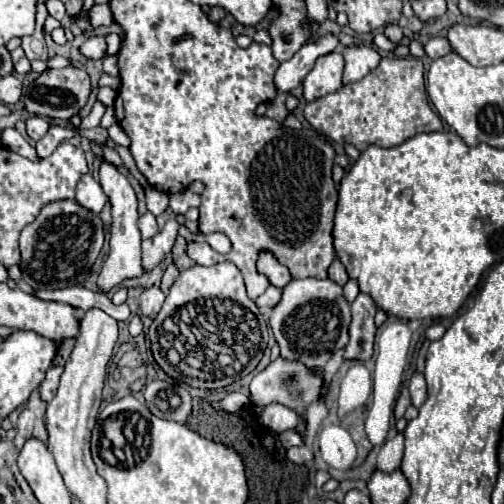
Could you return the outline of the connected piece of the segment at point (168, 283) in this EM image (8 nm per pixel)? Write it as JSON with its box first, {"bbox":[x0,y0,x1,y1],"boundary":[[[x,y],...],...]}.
{"bbox":[161,264,179,294],"boundary":[[[169,264],[167,268],[165,268],[165,272],[163,272],[163,282],[161,282],[161,290],[167,294],[169,292],[169,288],[173,286],[173,282],[177,280],[177,276],[179,276],[179,270],[175,268],[175,264]]]}

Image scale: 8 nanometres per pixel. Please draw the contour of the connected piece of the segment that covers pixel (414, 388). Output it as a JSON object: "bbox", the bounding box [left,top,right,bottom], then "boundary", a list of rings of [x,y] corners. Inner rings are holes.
{"bbox":[409,374,427,408],"boundary":[[[413,374],[413,378],[409,380],[409,394],[411,394],[411,402],[415,408],[419,408],[425,400],[427,400],[427,388],[425,388],[425,378],[423,374]]]}

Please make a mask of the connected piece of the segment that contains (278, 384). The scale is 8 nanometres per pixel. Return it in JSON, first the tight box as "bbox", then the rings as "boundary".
{"bbox":[251,358,325,410],"boundary":[[[277,358],[251,380],[251,402],[255,402],[257,406],[279,402],[295,410],[305,410],[313,400],[317,400],[323,394],[325,394],[323,380],[317,374],[309,372],[301,362],[293,362],[293,360]]]}

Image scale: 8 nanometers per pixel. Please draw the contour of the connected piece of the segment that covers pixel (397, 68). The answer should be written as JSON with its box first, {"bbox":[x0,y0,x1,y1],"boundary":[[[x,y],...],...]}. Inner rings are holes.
{"bbox":[305,56,443,148],"boundary":[[[385,56],[363,80],[309,102],[305,106],[305,120],[319,134],[339,144],[353,144],[355,148],[367,148],[369,144],[391,148],[403,144],[415,134],[443,130],[443,122],[433,112],[423,86],[423,64],[419,58],[411,56]]]}

